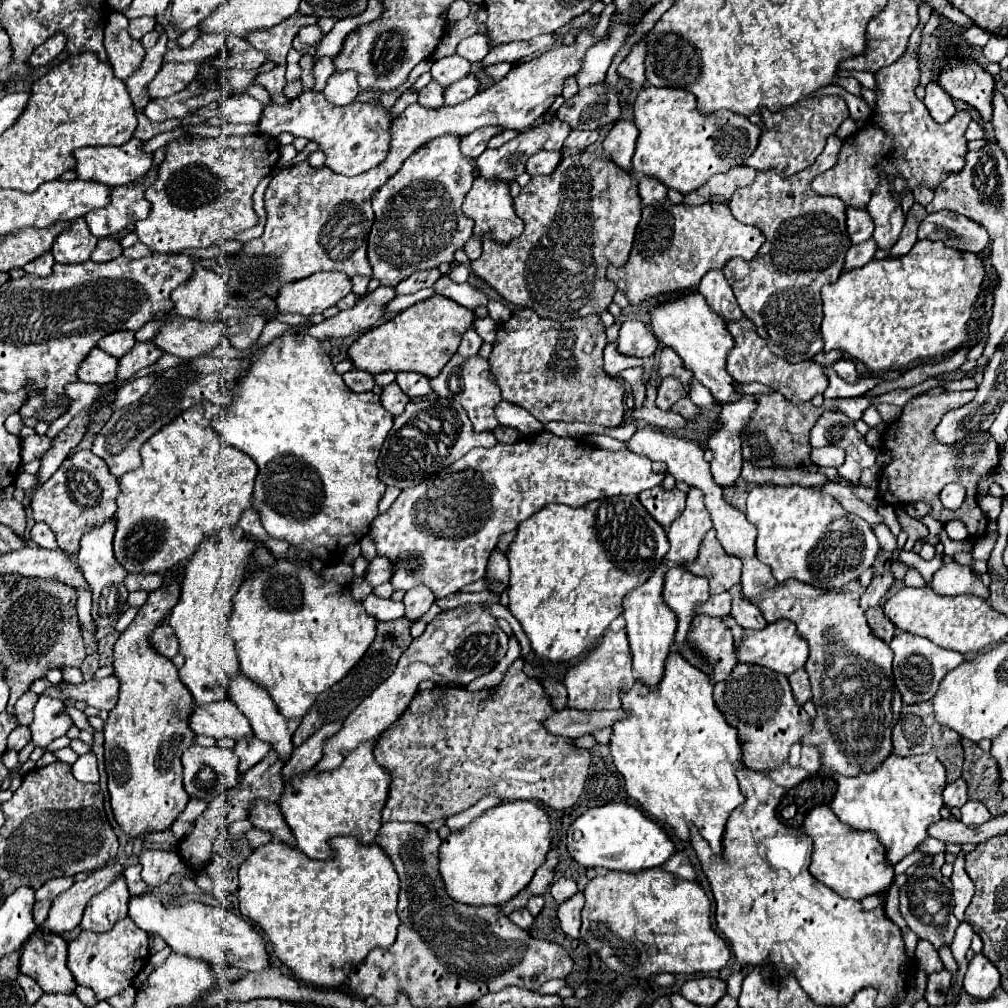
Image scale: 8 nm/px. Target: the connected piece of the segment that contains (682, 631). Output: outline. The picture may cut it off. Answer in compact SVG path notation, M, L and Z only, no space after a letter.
M681 566L669 568L665 576L665 588L663 588L663 598L667 606L677 614L677 632L675 632L675 646L683 658L699 668L701 672L709 672L689 648L685 648L685 636L689 634L689 624L693 622L697 614L697 604L703 604L709 600L709 584L707 578L695 576L691 572L685 572Z

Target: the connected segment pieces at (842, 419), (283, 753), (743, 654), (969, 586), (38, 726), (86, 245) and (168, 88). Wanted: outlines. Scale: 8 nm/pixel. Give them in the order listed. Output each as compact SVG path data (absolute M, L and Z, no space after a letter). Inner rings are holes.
M825 410L811 428L811 446L823 448L825 444L839 446L847 452L847 468L843 464L839 476L851 486L859 486L859 476L865 462L867 466L875 466L877 452L867 446L865 438L855 430L855 422L841 410ZM849 462L855 462L855 466L849 468Z
M239 674L235 676L233 680L229 680L229 698L233 700L233 704L247 716L251 728L253 728L253 734L259 738L259 740L265 740L271 744L273 750L277 750L277 754L283 758L283 760L289 760L291 756L291 750L293 750L293 744L291 744L291 736L293 732L297 730L297 724L301 720L287 720L285 716L281 716L281 712L277 710L277 704L273 702L273 698L269 696L269 692L265 688L261 688L257 682L249 680L245 674Z
M779 620L775 624L769 624L763 630L745 630L743 642L739 644L739 648L735 648L735 654L737 654L739 662L751 662L751 664L767 666L779 674L789 676L795 670L805 666L807 656L809 656L809 646L805 644L801 634L797 632L797 626L791 620Z
M947 562L941 570L933 574L931 588L939 596L957 596L957 594L977 594L985 598L985 584L971 574L971 566L961 566L957 562Z
M41 694L35 704L35 720L31 724L33 742L45 748L51 740L66 735L73 721L63 712L63 700Z
M77 218L75 222L69 224L61 236L53 242L51 254L55 262L59 264L75 264L75 262L85 262L89 260L89 254L95 250L97 238L89 232L87 224L83 218Z
M163 62L157 76L149 82L150 99L165 98L185 90L199 74L203 62Z

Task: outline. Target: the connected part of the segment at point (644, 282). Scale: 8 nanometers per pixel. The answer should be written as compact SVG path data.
M663 200L643 208L629 260L621 268L609 266L607 276L627 294L631 304L639 304L651 296L695 288L705 272L721 270L733 256L751 260L763 240L761 230L737 222L727 204L705 202L701 206L685 206Z

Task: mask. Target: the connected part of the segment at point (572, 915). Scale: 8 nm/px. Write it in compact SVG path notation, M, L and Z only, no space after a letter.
M577 892L575 896L571 896L571 900L563 902L557 910L557 918L559 918L559 924L561 924L561 930L571 936L571 938L581 938L579 936L579 926L581 926L581 908L583 908L585 900L583 900L583 894Z

